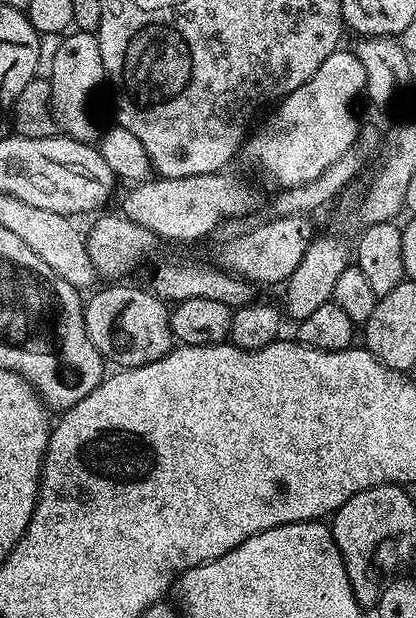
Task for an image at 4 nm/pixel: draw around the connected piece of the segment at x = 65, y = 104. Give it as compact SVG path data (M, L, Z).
M78 30L66 34L59 45L59 53L55 53L53 70L48 72L47 78L51 85L53 115L57 119L58 128L70 139L96 144L99 130L97 131L92 117L89 116L89 94L107 79L96 34Z

